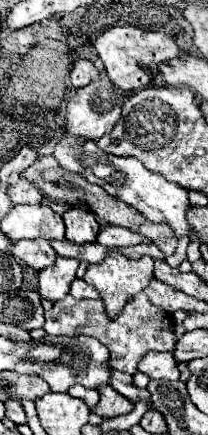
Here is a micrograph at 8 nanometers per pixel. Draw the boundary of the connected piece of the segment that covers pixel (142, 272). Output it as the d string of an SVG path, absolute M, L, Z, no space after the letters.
M107 252L105 260L91 264L83 280L101 292L101 300L109 316L115 316L133 294L141 292L153 278L153 258L131 260L121 252Z

